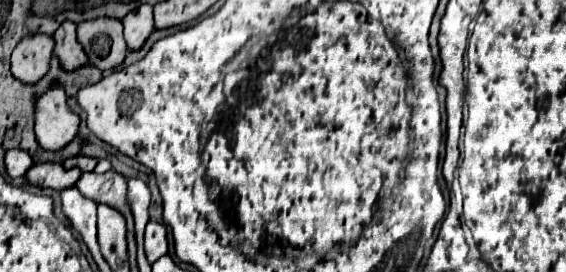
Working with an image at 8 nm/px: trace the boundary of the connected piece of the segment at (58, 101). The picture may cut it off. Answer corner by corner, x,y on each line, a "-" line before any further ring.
52,87
36,103
36,137
42,149
60,151
78,133
80,117
68,107
64,91

